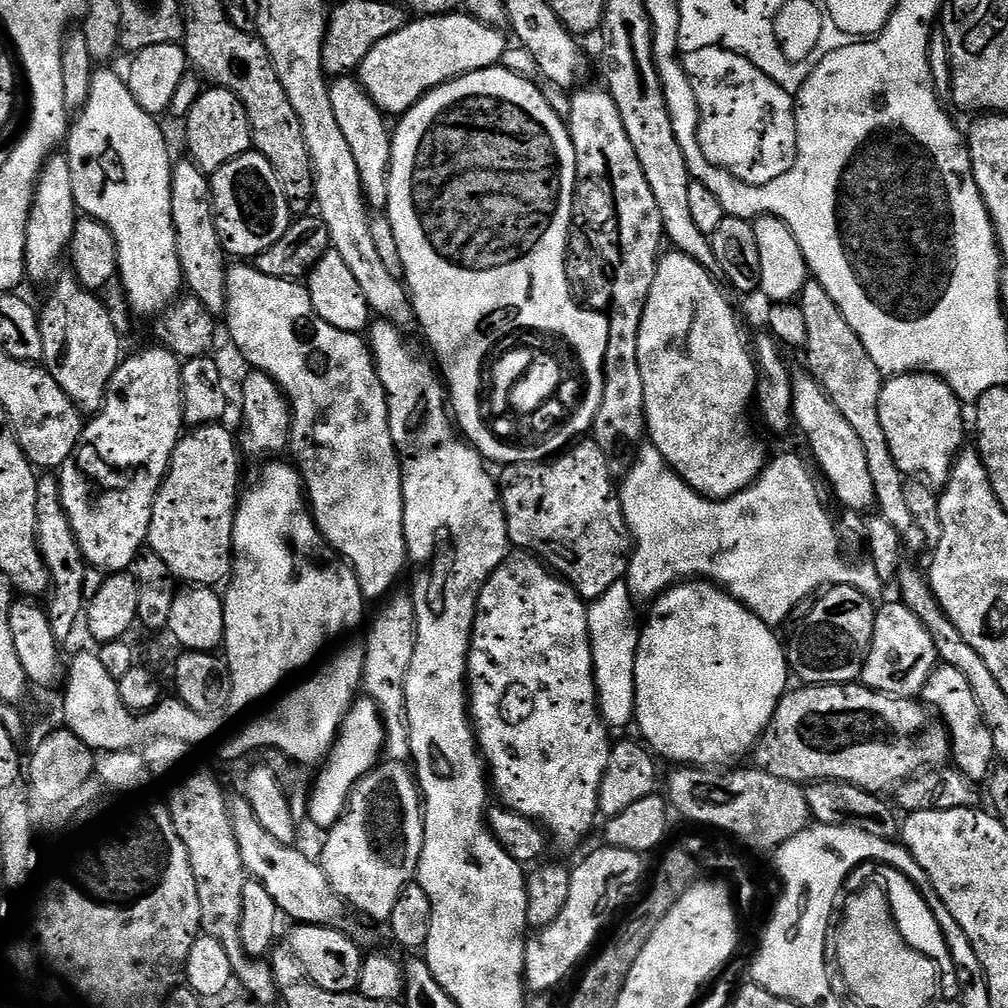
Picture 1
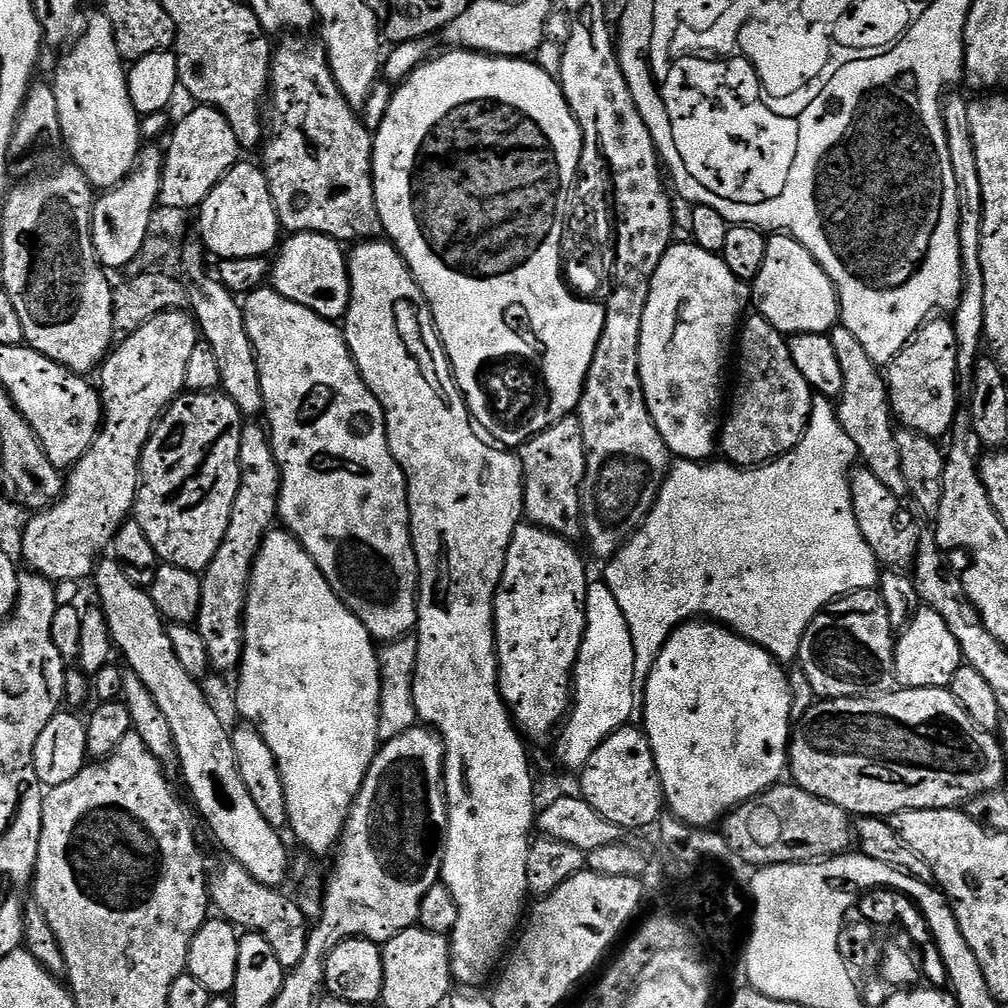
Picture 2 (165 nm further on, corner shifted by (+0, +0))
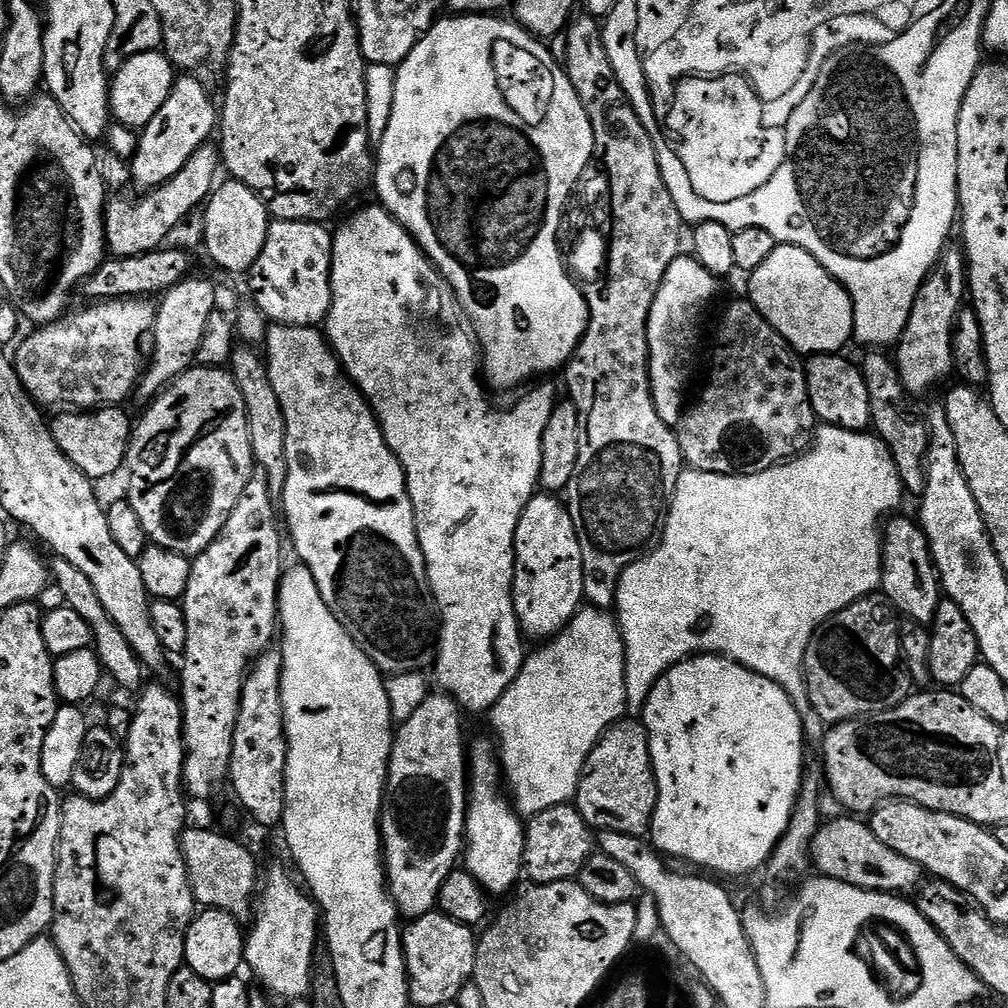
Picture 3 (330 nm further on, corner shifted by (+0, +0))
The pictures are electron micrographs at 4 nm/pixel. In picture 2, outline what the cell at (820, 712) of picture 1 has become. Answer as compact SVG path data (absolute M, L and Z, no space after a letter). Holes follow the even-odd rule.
M900 688L887 692L884 696L851 696L850 698L823 698L815 701L813 708L804 712L804 717L799 717L798 723L790 733L790 747L788 750L788 762L790 765L791 779L802 790L838 806L847 812L849 817L878 816L891 818L899 812L906 810L934 810L935 808L959 809L967 805L969 800L981 796L987 792L995 792L1001 787L1004 780L1004 756L1006 749L1000 745L997 733L989 730L985 725L976 724L974 718L960 705L958 698L948 688Z

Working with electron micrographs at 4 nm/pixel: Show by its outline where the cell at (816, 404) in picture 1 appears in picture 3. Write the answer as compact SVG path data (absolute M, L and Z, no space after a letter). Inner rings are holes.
M889 519L882 528L880 550L882 596L904 620L912 620L916 624L928 626L931 625L942 599L936 565L932 562L932 551L928 549L926 534L915 519L896 519Z

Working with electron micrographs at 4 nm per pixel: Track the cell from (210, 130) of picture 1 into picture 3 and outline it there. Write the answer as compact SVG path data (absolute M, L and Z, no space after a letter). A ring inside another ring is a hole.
M205 146L197 152L159 188L140 194L137 200L107 201L104 210L104 239L106 248L112 256L137 256L153 252L161 247L164 239L174 226L182 222L207 201L217 187L216 171L221 171L222 157L215 147Z

